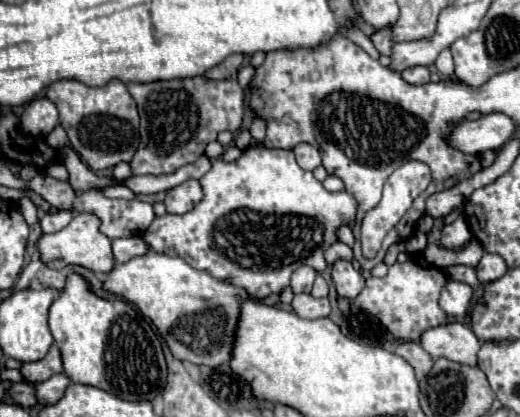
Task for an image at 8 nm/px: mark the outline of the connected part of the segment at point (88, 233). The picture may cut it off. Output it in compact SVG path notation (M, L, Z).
M76 214L72 222L54 232L54 234L42 234L36 242L36 250L40 254L40 260L50 266L50 268L62 268L62 266L82 266L88 268L96 274L106 274L114 266L112 258L112 248L110 248L110 238L106 238L100 230L100 220L94 214Z

